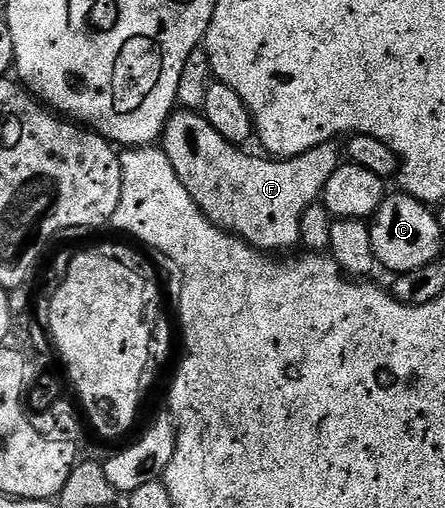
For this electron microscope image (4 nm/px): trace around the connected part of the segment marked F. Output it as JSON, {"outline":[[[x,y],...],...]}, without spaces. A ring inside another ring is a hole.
{"outline":[[[187,110],[173,111],[162,137],[174,174],[208,221],[269,254],[284,254],[280,252],[300,244],[302,214],[321,199],[330,174],[341,166],[342,148],[338,145],[314,146],[314,150],[291,158],[251,156],[243,147],[226,142],[199,111]]]}

